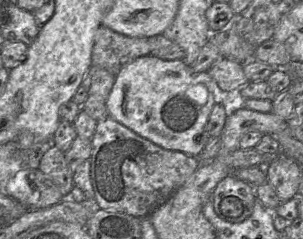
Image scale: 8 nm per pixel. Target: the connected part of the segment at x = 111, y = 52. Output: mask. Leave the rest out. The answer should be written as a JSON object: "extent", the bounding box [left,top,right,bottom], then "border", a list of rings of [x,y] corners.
{"extent":[91,26,185,76],"border":[[[100,26],[92,48],[91,64],[116,76],[123,66],[142,56],[183,60],[185,53],[165,36],[128,37]]]}

